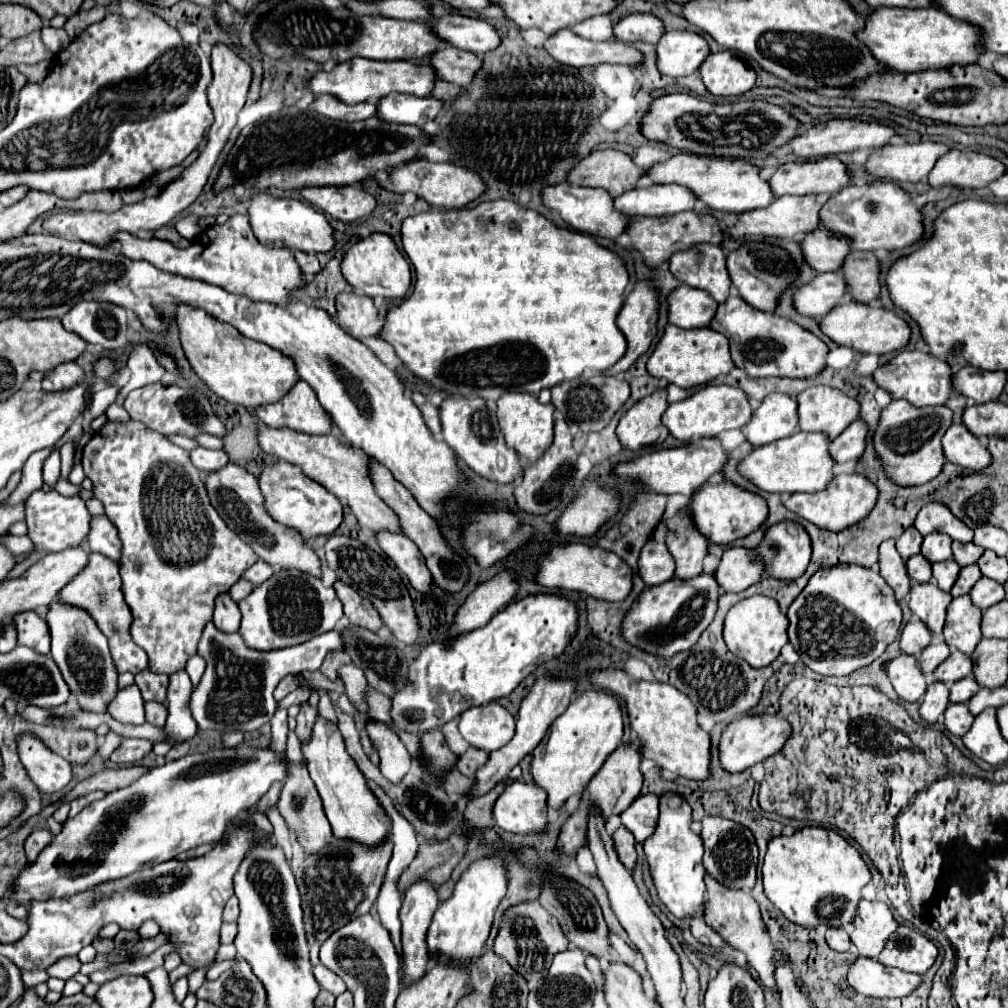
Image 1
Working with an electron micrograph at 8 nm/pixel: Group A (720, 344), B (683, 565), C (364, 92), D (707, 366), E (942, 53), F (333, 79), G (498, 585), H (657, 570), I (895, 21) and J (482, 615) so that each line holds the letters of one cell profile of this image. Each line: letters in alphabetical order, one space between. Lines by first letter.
A D
B
C F
E I
G J
H

